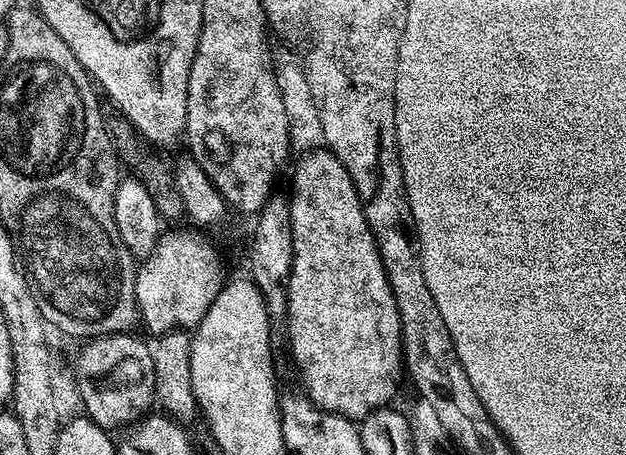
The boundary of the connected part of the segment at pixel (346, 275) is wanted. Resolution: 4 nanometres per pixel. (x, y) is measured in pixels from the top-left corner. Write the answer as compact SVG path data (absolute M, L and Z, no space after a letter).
M321 148L305 153L299 160L300 171L296 174L296 191L290 194L292 211L292 247L288 257L288 267L284 273L282 289L284 289L284 324L289 344L293 354L300 361L304 374L308 377L308 402L316 414L322 414L328 418L350 428L362 428L370 420L374 419L383 410L391 410L397 405L400 393L404 390L404 381L409 381L408 350L404 346L404 333L400 327L398 308L394 304L394 296L390 296L390 284L386 284L386 276L382 276L382 268L372 251L372 245L368 242L366 228L362 220L362 212L358 204L354 204L354 196L350 194L350 188L346 184L346 176L342 168L330 156L328 149Z

